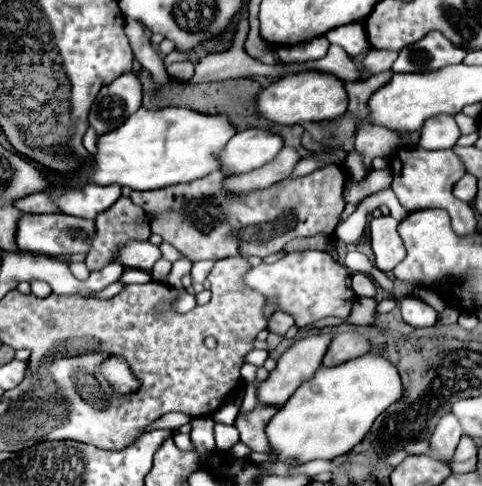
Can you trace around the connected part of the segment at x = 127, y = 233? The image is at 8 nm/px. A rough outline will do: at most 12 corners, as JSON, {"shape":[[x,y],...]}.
{"shape":[[120,197],[96,217],[92,249],[110,261],[128,239],[148,239],[142,207]]}

